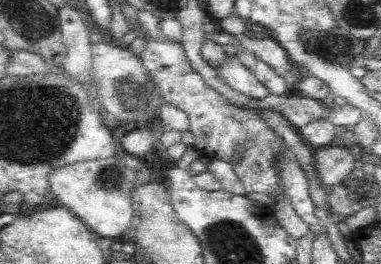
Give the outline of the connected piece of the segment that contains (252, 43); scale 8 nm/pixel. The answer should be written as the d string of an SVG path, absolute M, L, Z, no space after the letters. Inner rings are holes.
M240 33L235 37L245 45L247 50L253 52L260 60L268 63L281 77L294 66L289 58L288 51L274 38L258 39L257 37L246 36L245 33Z

